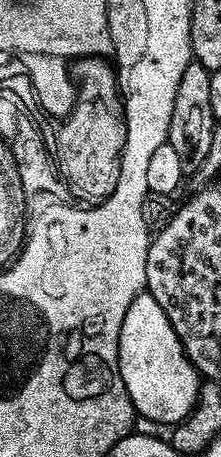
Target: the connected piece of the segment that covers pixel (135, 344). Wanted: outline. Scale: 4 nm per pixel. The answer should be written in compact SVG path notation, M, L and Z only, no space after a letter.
M149 293L135 297L121 322L117 339L117 368L125 380L127 395L140 419L160 422L164 428L176 426L199 402L201 375L191 362L183 342L169 324L169 316Z

